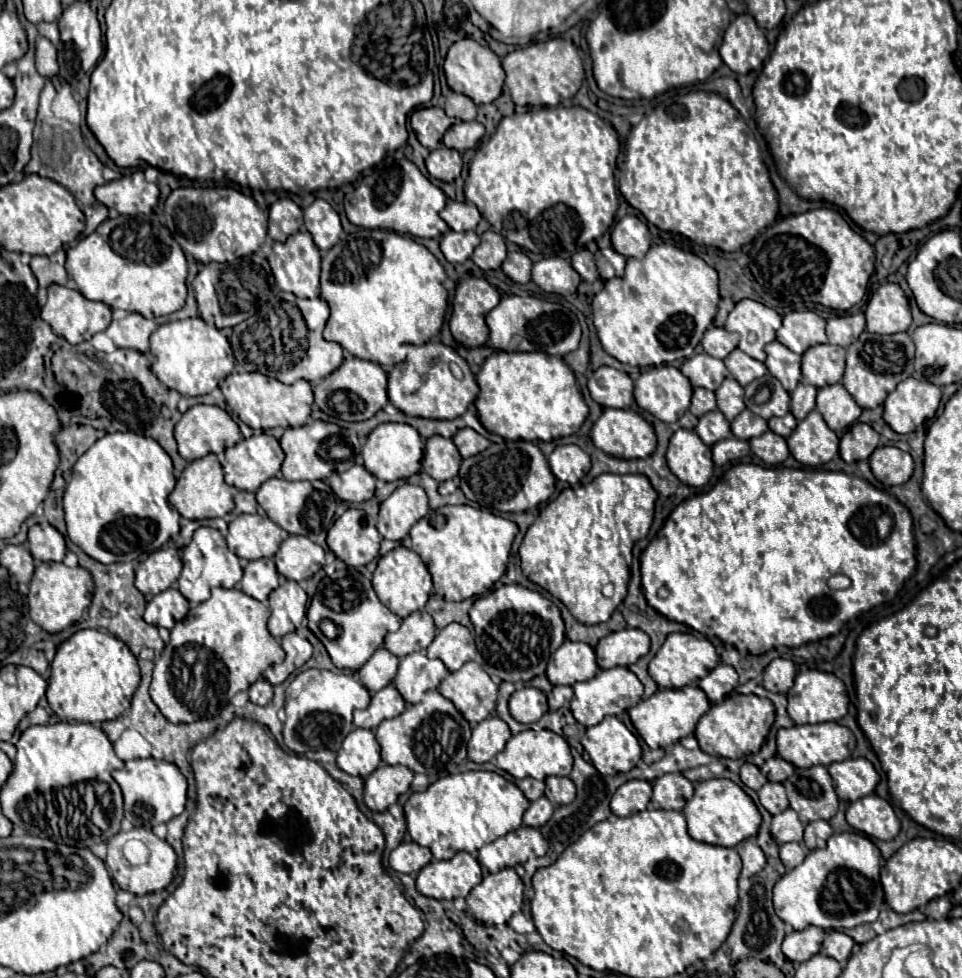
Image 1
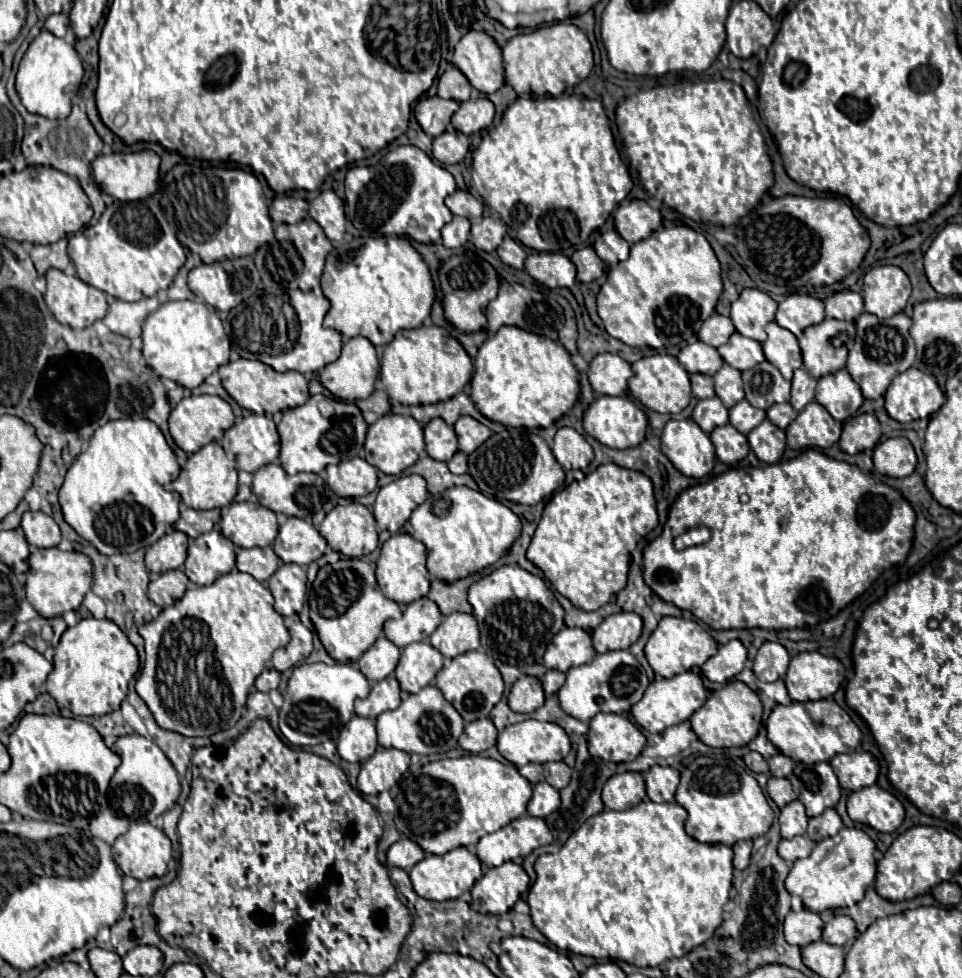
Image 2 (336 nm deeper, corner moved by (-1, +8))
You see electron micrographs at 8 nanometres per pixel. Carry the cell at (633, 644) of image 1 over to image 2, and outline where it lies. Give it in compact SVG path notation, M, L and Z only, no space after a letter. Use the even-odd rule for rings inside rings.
M617 612L607 616L593 632L593 648L603 654L609 650L627 650L641 636L643 622L635 612Z

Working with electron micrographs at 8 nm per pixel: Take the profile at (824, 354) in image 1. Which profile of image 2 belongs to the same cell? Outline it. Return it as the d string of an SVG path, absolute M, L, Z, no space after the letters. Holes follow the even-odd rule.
M825 318L823 322L803 330L799 346L803 352L803 368L815 376L827 376L847 362L847 342L855 342L855 324L835 318Z

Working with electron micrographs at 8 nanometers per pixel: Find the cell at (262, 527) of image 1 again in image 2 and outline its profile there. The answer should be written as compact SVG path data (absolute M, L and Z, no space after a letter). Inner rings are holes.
M233 502L223 508L221 532L235 546L269 546L277 536L275 512L253 502Z

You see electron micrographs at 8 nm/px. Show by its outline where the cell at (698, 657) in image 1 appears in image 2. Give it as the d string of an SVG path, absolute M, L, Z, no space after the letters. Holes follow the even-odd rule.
M663 616L649 636L649 642L645 644L645 658L655 674L663 678L671 678L675 674L687 672L695 666L701 666L707 658L711 658L719 650L719 644L701 628L699 622L687 620L687 618L675 618L675 616Z

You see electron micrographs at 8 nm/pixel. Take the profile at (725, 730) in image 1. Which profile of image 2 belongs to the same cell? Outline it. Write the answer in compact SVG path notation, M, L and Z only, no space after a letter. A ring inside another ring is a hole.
M731 680L721 690L711 692L707 702L697 712L693 712L689 722L693 732L703 744L717 748L731 748L731 746L745 746L757 736L761 716L763 716L763 704L757 692L753 692L747 684L739 680Z

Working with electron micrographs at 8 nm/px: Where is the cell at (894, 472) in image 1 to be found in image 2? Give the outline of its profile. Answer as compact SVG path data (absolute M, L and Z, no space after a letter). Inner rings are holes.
M889 438L875 446L873 464L875 470L883 476L903 478L915 470L917 456L907 438Z

